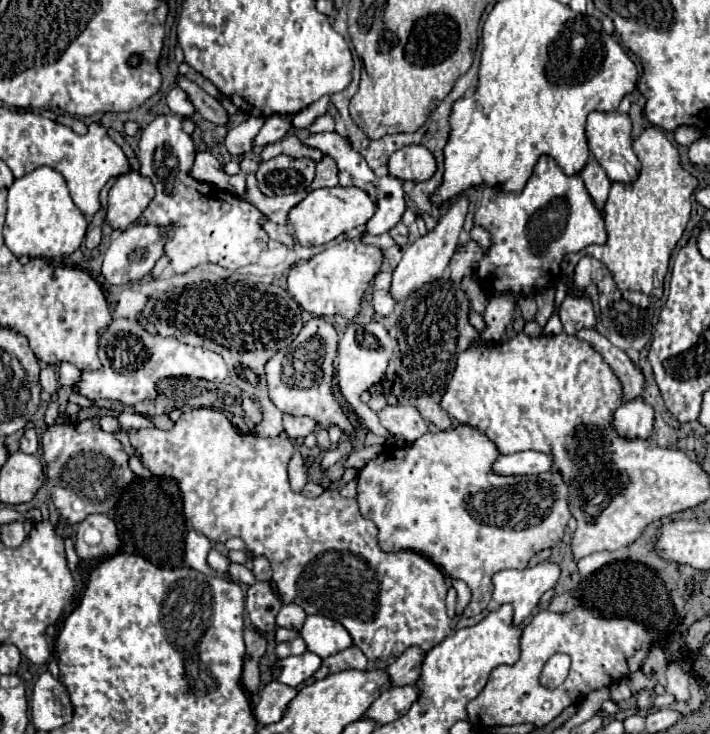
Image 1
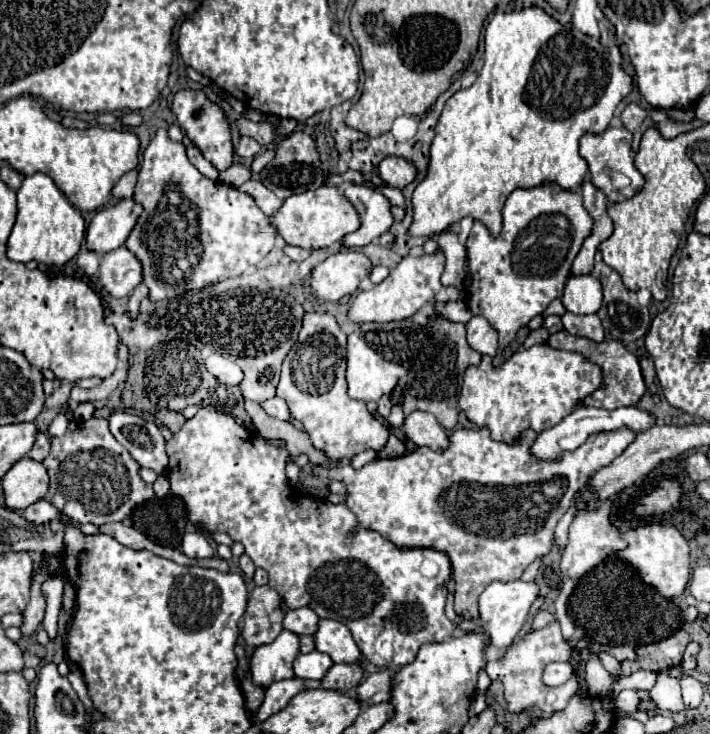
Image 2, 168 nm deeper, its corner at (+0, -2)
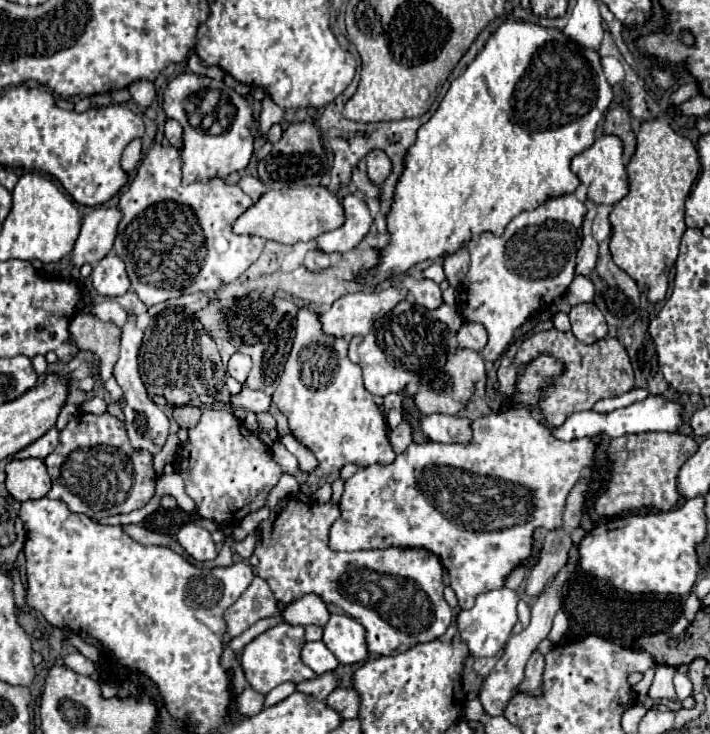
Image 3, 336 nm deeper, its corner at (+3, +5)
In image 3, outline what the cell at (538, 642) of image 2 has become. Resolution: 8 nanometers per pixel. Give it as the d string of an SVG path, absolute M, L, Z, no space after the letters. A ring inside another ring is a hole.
M533 652L533 656L529 658L525 666L525 678L515 692L525 692L537 698L543 696L543 654L541 652Z

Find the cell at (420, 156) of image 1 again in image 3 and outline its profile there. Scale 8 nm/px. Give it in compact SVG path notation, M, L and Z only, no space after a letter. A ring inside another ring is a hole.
M381 150L369 152L367 158L365 158L365 162L367 162L367 176L369 176L371 182L377 184L377 186L383 184L383 182L389 178L391 170L393 170L391 160L389 160L387 154L381 152Z

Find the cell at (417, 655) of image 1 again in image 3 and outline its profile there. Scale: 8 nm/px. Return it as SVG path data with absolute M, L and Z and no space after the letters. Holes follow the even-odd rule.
M335 688L327 700L325 700L331 708L337 708L337 712L341 712L341 718L357 718L359 710L361 710L361 696L355 688Z

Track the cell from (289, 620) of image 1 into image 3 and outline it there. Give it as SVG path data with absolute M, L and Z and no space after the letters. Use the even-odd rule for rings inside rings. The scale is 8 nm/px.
M303 596L299 600L295 600L293 604L289 604L285 610L283 610L283 620L293 624L293 626L309 626L309 624L315 624L315 626L325 626L327 620L329 620L329 610L325 608L323 600L319 596Z

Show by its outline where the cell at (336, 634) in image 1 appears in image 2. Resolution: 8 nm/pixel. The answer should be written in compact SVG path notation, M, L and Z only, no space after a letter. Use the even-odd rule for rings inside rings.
M322 619L314 635L316 649L330 655L334 663L358 663L362 653L346 625L332 619Z

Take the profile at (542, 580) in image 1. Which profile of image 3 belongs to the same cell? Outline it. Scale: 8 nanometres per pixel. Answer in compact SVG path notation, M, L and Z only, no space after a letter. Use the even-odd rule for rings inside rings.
M495 588L481 592L475 600L475 606L471 610L461 610L457 616L457 628L461 632L461 640L469 646L471 656L495 656L503 650L507 638L511 636L511 630L517 622L517 602L519 596L511 588Z

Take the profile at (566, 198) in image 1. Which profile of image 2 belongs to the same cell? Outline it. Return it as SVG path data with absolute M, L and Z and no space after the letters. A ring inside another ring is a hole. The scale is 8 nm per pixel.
M544 183L534 189L516 189L506 199L506 205L502 209L502 233L498 237L492 237L488 229L474 221L472 233L468 237L466 249L468 249L468 276L465 282L465 290L468 291L468 309L472 315L482 315L490 321L490 325L498 333L500 349L508 347L516 331L520 327L526 327L532 317L542 313L550 301L562 297L564 285L570 277L572 261L578 255L582 241L590 235L592 229L592 217L582 207L582 195L574 191L564 191L554 183Z

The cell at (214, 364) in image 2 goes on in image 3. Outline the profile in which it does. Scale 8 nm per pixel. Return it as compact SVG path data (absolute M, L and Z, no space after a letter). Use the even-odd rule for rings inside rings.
M235 352L235 354L229 358L229 362L227 362L227 374L233 376L233 378L235 378L237 382L241 382L241 384L245 382L249 370L251 370L251 360L249 360L249 356L245 356L245 354Z

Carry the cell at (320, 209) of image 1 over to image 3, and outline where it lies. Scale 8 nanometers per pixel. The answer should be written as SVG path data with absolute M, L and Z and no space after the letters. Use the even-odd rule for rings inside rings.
M305 186L305 188L281 188L277 192L269 190L261 196L257 204L253 204L247 212L243 212L235 224L233 232L237 234L253 234L265 240L275 240L281 244L297 244L315 240L323 232L331 232L345 222L345 210L339 198L325 186Z

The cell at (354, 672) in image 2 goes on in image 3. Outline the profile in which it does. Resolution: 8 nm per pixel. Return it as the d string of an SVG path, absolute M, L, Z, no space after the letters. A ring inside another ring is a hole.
M325 672L313 680L305 680L297 684L299 692L309 692L313 696L317 696L319 700L325 700L335 688L339 686L339 678L335 672Z

